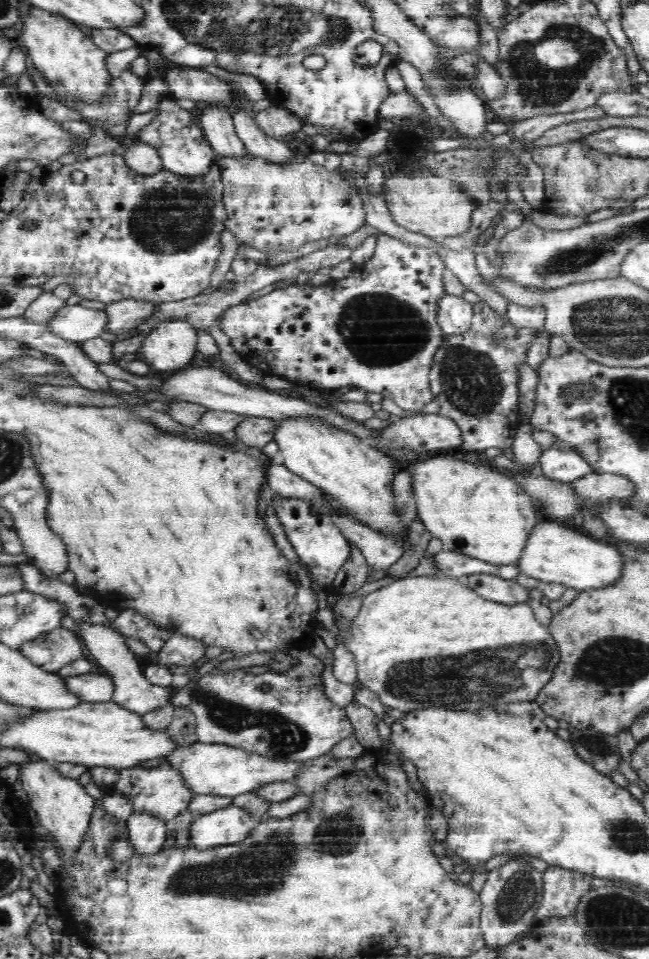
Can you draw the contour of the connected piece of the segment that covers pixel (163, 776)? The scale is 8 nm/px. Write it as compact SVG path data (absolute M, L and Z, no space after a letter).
M165 763L156 768L136 766L122 770L116 784L105 787L106 793L110 793L112 790L126 796L129 794L132 797L135 810L151 810L166 821L174 819L184 810L189 810L189 804L196 797L196 791L192 786L189 786L188 777L182 771L182 767L174 767Z

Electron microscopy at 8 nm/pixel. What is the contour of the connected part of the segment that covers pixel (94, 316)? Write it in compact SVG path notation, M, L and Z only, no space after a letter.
M66 305L54 317L49 328L54 334L78 343L94 340L109 331L109 314L104 310L86 308L86 306Z

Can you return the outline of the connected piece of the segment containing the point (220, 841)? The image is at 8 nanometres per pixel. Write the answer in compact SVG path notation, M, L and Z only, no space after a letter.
M228 805L194 818L191 842L198 847L217 847L242 842L251 837L258 826L270 820L269 811L254 811L246 806Z

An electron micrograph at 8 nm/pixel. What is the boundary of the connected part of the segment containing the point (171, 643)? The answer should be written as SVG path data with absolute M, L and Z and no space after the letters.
M187 634L172 635L158 646L157 662L169 667L175 665L191 665L202 658L209 644L201 638Z

